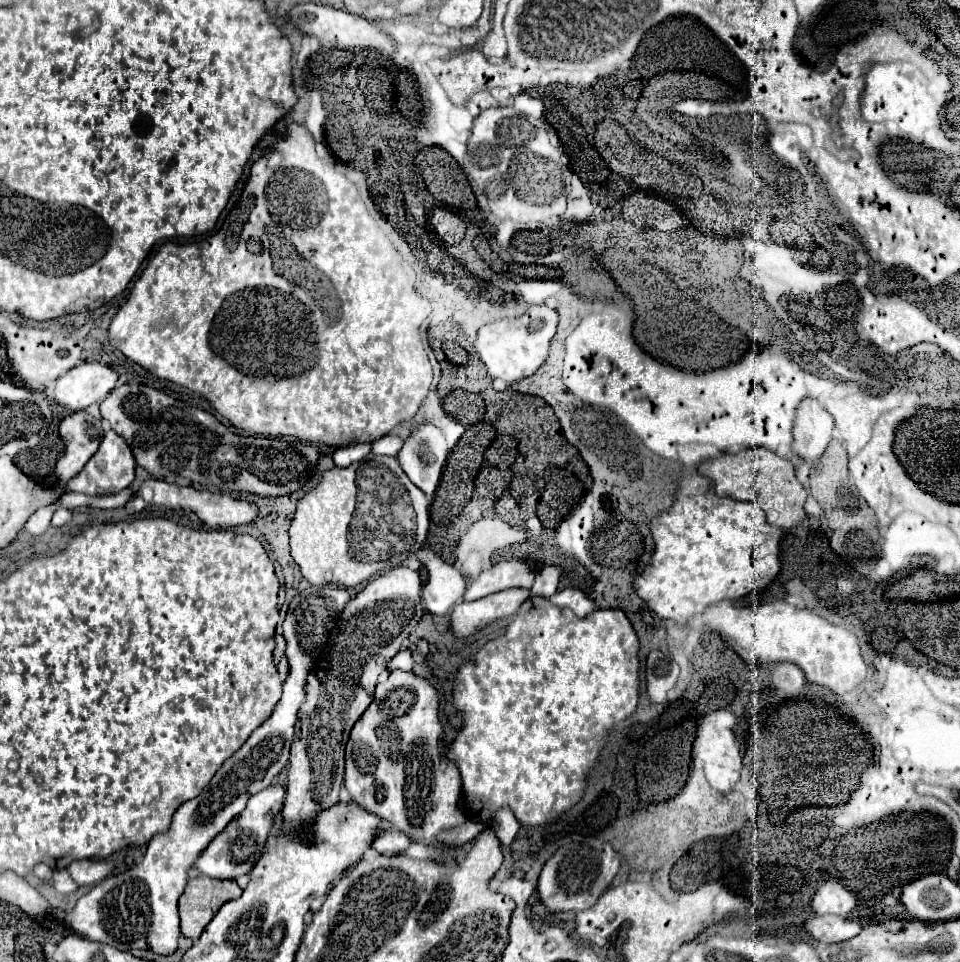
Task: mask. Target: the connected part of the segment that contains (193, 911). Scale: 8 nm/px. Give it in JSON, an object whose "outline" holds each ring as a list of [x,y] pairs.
{"outline":[[[208,876],[188,880],[186,890],[178,902],[182,934],[192,940],[200,938],[220,906],[232,898],[238,898],[240,894],[242,888],[232,880],[214,880]]]}

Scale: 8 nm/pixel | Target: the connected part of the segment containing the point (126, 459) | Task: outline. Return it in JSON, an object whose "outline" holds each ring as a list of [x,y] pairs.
{"outline":[[[108,430],[106,436],[100,442],[98,452],[88,460],[88,464],[82,468],[82,472],[78,472],[78,476],[68,480],[68,490],[74,492],[84,492],[90,496],[98,496],[98,494],[118,494],[120,490],[128,488],[134,480],[134,456],[130,446],[124,442],[122,436],[118,436],[114,430]]]}

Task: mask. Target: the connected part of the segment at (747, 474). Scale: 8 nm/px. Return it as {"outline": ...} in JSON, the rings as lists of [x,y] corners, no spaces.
{"outline":[[[750,448],[736,454],[722,454],[722,458],[712,458],[702,462],[700,472],[714,480],[718,496],[730,496],[734,500],[756,502],[764,510],[766,522],[772,526],[778,526],[784,530],[794,528],[806,516],[804,502],[808,494],[804,486],[796,480],[792,464],[766,448]]]}

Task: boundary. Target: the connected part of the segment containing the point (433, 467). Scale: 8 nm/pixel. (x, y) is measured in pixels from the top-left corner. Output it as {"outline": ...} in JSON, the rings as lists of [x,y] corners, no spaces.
{"outline":[[[450,418],[446,434],[434,424],[424,424],[424,426],[416,428],[416,434],[412,438],[406,438],[406,442],[398,454],[398,462],[400,462],[402,470],[406,472],[406,476],[412,480],[412,484],[416,484],[426,494],[428,500],[434,500],[440,476],[442,476],[442,468],[446,464],[446,456],[450,454],[450,450],[454,448],[454,444],[460,440],[462,434],[464,434],[464,426],[460,422],[456,422],[454,418]]]}

